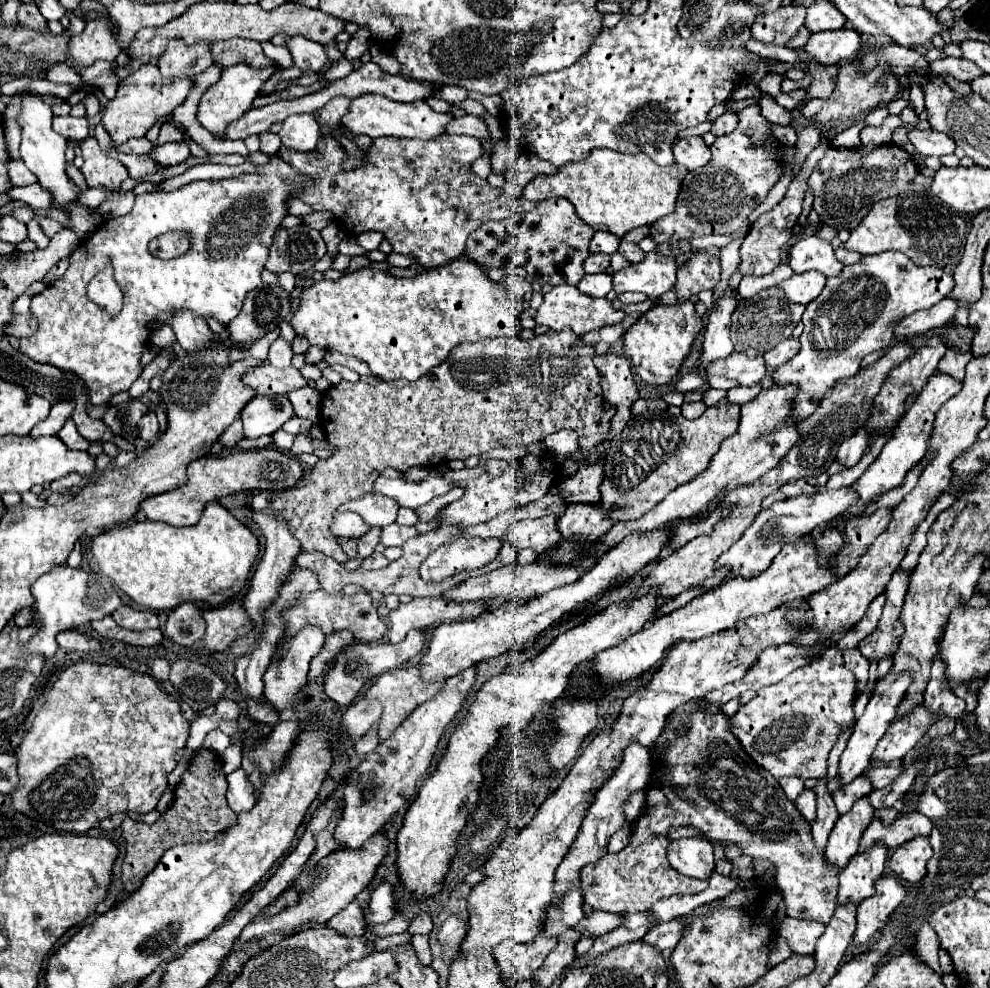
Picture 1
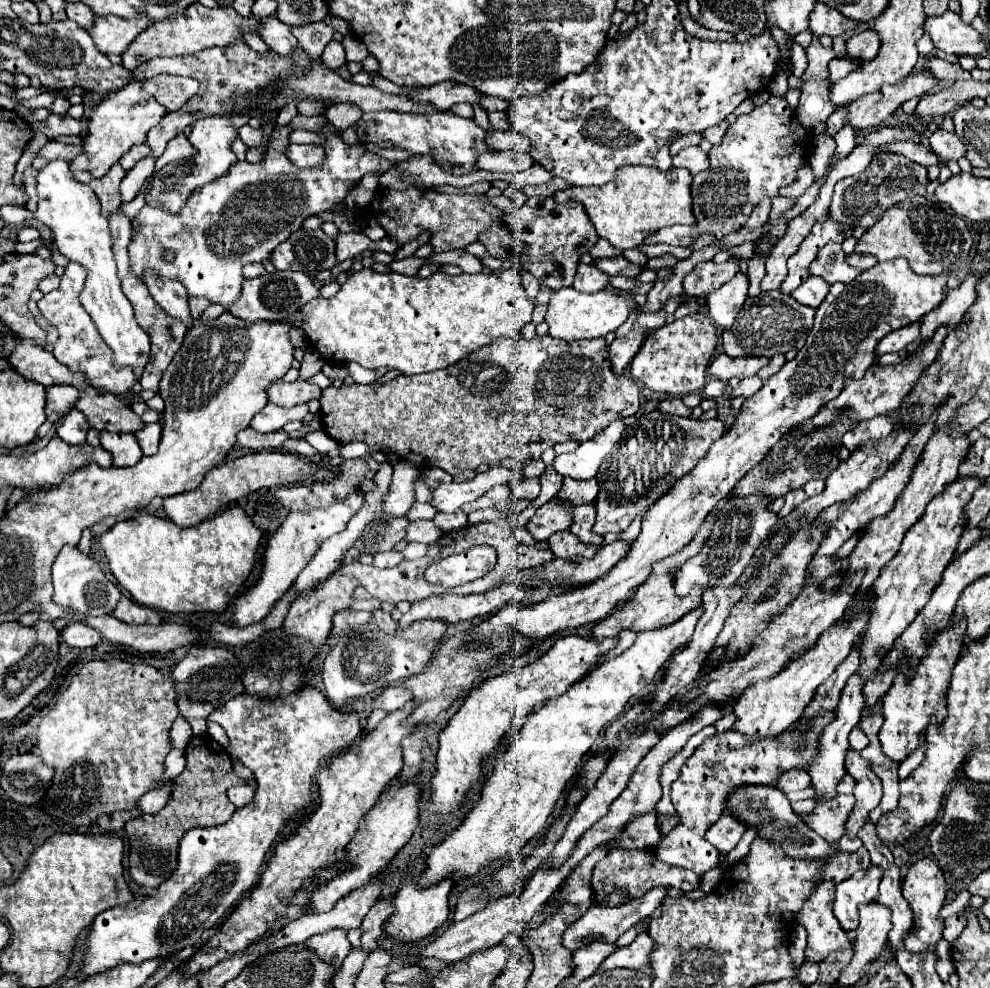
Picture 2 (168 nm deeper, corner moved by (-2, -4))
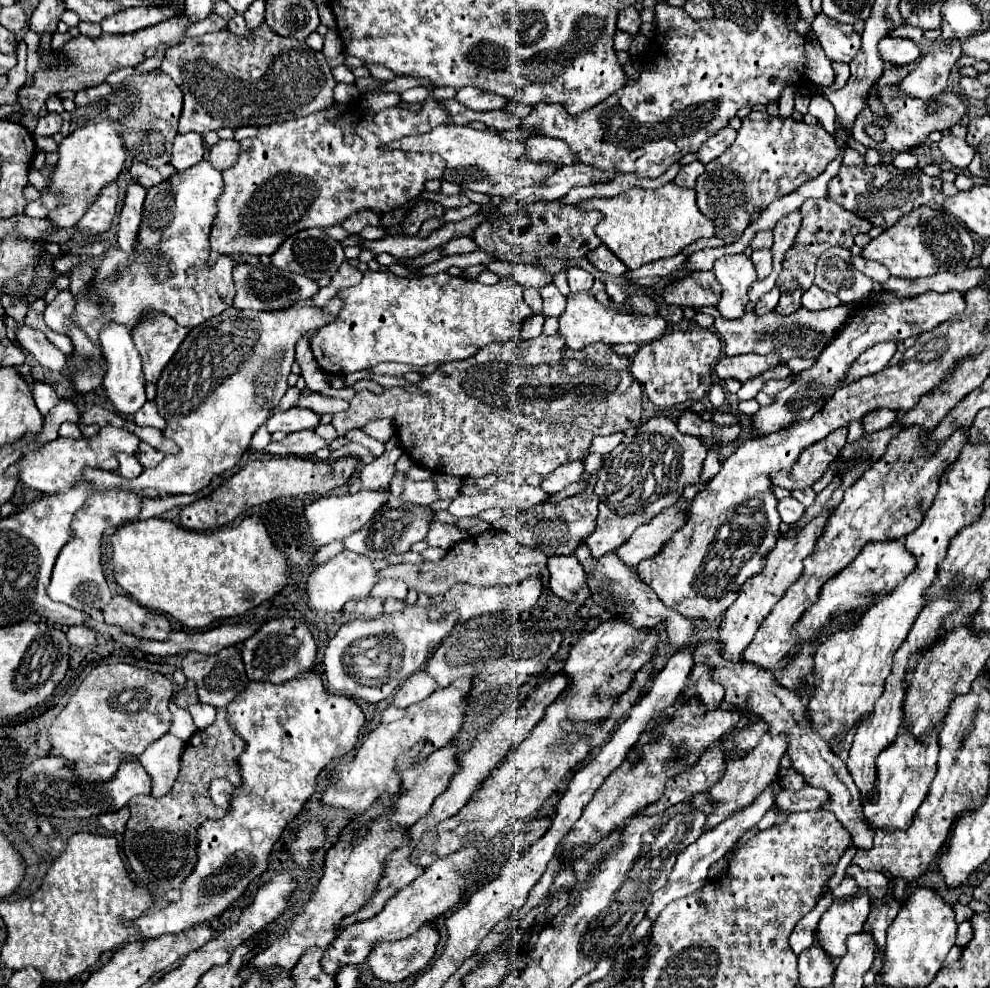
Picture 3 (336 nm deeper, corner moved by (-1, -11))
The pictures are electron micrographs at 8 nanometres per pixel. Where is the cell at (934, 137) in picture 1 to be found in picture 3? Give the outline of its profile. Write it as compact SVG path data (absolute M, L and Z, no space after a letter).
M946 135L946 137L942 137L942 141L940 141L940 151L942 151L942 155L954 165L954 167L958 167L958 169L966 169L968 165L970 165L970 161L972 161L972 147L964 141L964 139L960 139L960 137L954 137L954 135Z

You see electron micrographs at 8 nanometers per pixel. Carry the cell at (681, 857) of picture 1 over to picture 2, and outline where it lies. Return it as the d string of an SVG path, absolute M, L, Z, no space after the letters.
M823 710L817 712L811 718L801 718L797 720L793 726L789 726L789 730L785 730L783 734L779 734L777 738L765 738L765 740L753 740L749 744L749 736L741 734L737 730L727 730L723 734L713 734L711 738L707 738L695 752L693 756L683 764L679 778L671 784L671 802L675 806L675 810L679 812L679 824L657 844L657 856L659 860L671 864L671 866L679 866L679 868L687 868L693 870L695 874L703 876L705 872L713 870L719 866L719 852L705 840L705 832L709 830L709 826L713 826L723 810L725 810L725 798L729 794L729 790L733 790L735 786L741 784L777 784L777 780L781 778L781 774L789 772L789 770L805 770L807 772L807 764L811 764L817 754L819 754L819 738L825 730L827 724L831 724L835 720L835 710Z

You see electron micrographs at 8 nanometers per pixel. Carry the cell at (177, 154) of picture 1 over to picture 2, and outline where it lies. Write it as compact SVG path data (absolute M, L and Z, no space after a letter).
M179 134L177 138L173 138L165 150L165 154L157 160L157 168L163 168L169 162L177 162L177 160L185 160L193 156L193 146L189 146L189 140Z

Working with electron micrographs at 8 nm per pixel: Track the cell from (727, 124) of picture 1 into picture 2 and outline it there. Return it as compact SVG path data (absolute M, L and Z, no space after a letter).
M721 122L717 126L711 126L709 130L703 132L703 138L707 138L711 144L719 144L721 138L723 138L723 134L725 134L725 130L727 130L727 126L729 126L727 122Z

